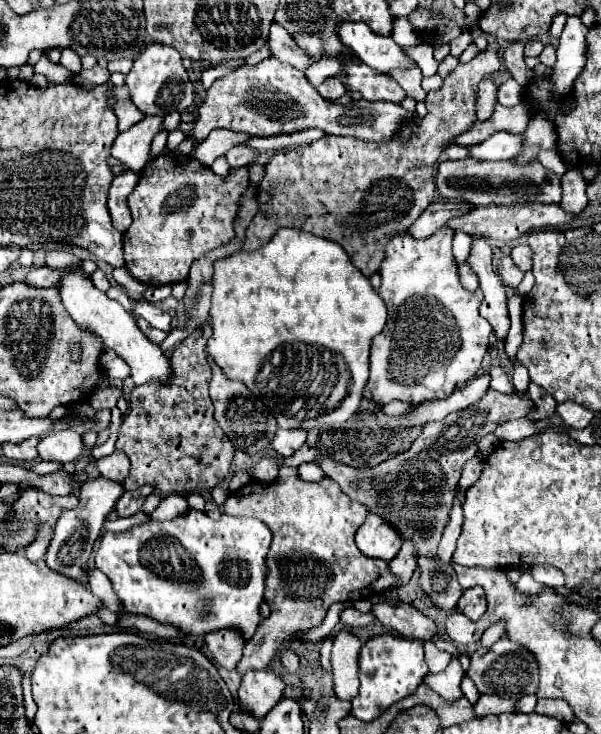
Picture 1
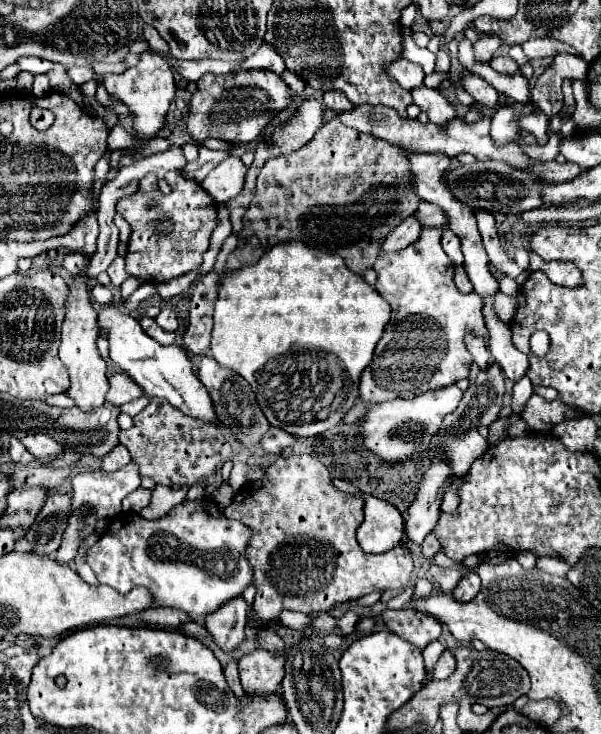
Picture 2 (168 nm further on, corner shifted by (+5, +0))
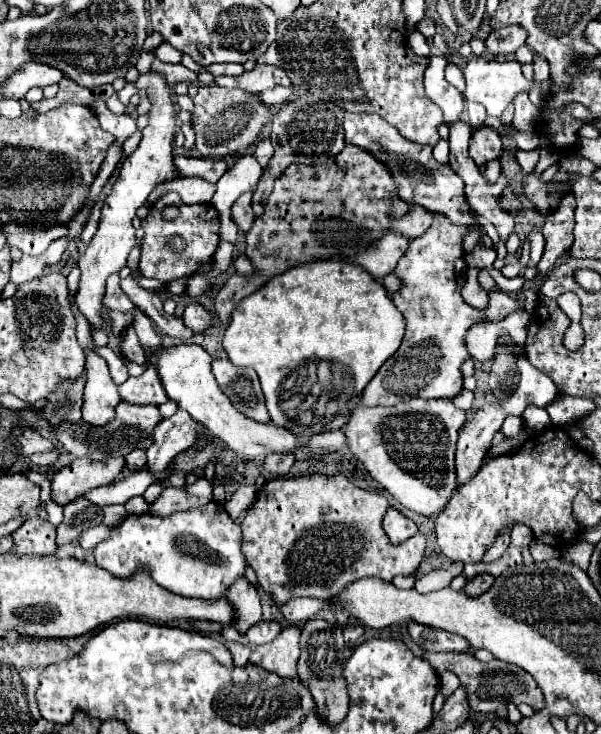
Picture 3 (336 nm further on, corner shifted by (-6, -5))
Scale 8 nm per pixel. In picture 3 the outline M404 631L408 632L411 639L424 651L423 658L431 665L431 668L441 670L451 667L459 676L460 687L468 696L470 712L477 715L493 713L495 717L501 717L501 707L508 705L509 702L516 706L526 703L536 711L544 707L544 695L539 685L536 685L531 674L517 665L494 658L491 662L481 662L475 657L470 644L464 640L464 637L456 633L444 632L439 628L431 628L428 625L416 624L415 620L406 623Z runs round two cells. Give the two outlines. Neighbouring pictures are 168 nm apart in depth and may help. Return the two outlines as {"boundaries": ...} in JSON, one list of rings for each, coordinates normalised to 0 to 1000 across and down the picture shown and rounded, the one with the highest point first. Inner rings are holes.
{"boundaries":[[[[691,845],[676,849],[674,861],[705,888],[775,888],[782,877],[759,862],[739,861],[730,856],[692,850]]],[[[787,887],[775,888],[705,888],[705,899],[717,906],[717,910],[729,913],[750,909],[754,916],[764,921],[765,936],[775,941],[782,970],[797,974],[799,971],[820,971],[824,977],[834,977],[834,963],[847,956],[864,962],[865,958],[882,960],[889,967],[900,967],[905,963],[905,947],[892,933],[887,921],[860,906],[840,903],[830,898],[817,902],[800,902],[790,895]]]]}

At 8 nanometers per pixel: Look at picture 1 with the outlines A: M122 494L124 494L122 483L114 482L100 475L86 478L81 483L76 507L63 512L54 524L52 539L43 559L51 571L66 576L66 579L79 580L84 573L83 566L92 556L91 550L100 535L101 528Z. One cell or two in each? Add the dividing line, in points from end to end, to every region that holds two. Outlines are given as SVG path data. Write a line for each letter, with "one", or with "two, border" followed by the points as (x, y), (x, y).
A: one

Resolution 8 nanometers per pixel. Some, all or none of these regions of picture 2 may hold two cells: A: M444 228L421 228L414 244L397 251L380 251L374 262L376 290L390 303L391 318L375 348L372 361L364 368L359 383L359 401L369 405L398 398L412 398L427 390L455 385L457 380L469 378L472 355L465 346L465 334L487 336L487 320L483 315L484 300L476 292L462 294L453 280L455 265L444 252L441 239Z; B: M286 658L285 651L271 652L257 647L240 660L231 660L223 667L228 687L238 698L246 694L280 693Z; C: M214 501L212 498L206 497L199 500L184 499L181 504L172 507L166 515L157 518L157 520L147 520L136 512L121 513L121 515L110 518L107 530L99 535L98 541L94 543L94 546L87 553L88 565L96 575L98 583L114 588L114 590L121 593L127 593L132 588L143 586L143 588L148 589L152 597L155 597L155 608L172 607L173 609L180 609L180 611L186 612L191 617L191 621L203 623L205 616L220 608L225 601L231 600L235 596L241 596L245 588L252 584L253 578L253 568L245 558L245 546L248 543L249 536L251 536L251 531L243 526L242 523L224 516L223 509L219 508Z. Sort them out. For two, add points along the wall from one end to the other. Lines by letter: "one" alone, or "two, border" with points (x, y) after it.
A: one
B: two, border (239, 660), (237, 664), (238, 677), (240, 685), (247, 693)
C: one

